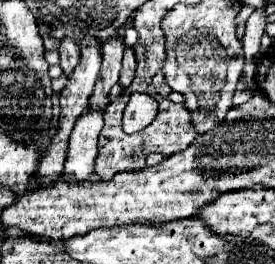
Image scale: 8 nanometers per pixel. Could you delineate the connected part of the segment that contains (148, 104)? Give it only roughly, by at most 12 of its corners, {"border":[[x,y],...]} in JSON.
{"border":[[131,94],[123,112],[127,134],[143,130],[157,114],[147,94]]}

